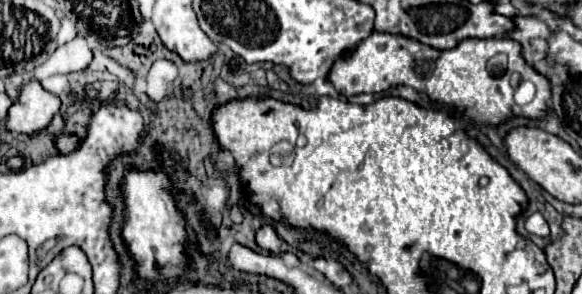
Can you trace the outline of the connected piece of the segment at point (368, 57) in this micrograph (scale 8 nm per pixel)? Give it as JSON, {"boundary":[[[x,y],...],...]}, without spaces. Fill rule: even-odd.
{"boundary":[[[373,32],[367,40],[363,40],[357,46],[357,52],[353,52],[353,56],[347,56],[345,60],[337,60],[337,64],[333,64],[327,78],[335,86],[335,90],[347,98],[357,96],[361,92],[381,94],[389,90],[391,86],[407,84],[415,90],[425,92],[437,104],[465,106],[467,118],[473,118],[475,122],[487,122],[487,124],[499,124],[513,114],[529,116],[529,118],[543,118],[547,100],[551,96],[549,82],[541,74],[533,72],[529,64],[525,64],[521,56],[521,44],[517,44],[511,38],[483,38],[483,40],[467,38],[451,50],[437,50],[433,46],[421,44],[413,38],[405,38],[399,34]],[[379,42],[385,42],[385,46],[381,48]],[[495,54],[507,54],[507,70],[501,76],[493,76],[487,70],[487,62]],[[515,72],[521,76],[521,82],[529,80],[537,86],[535,98],[525,106],[519,106],[513,100],[511,76]]]}

